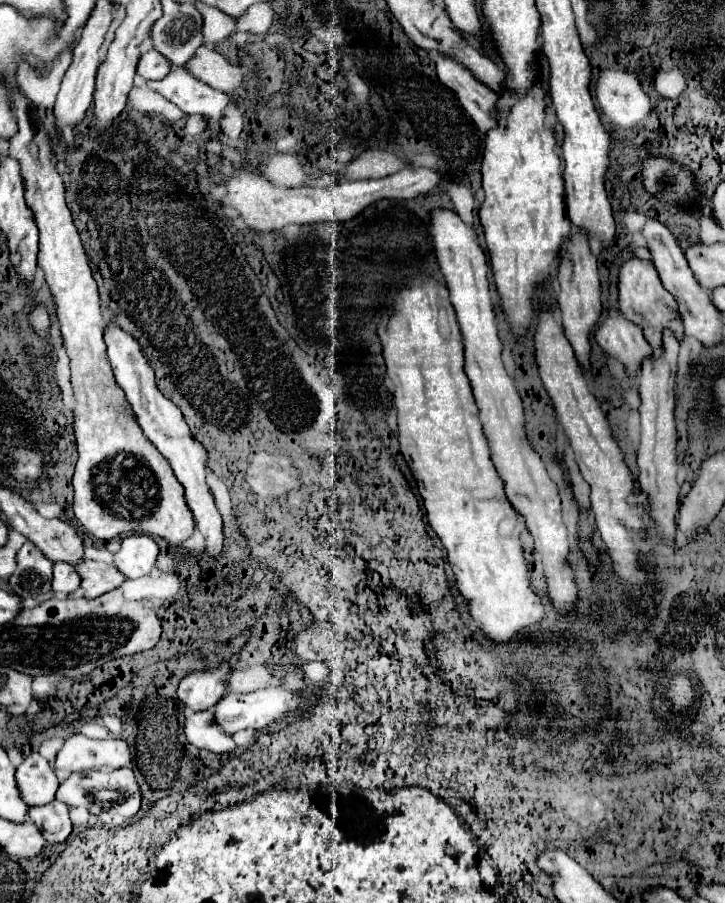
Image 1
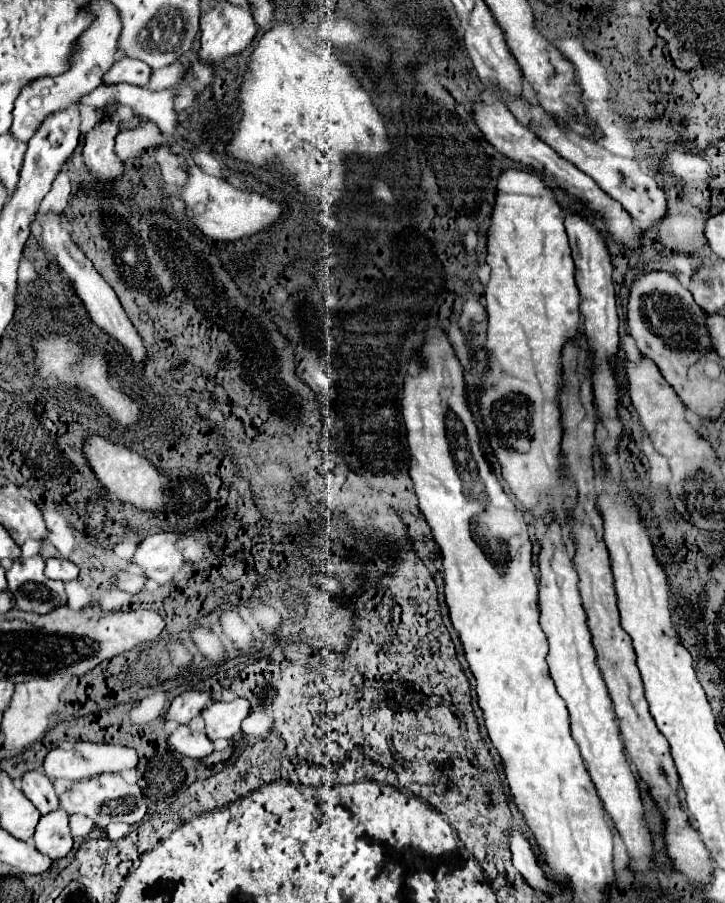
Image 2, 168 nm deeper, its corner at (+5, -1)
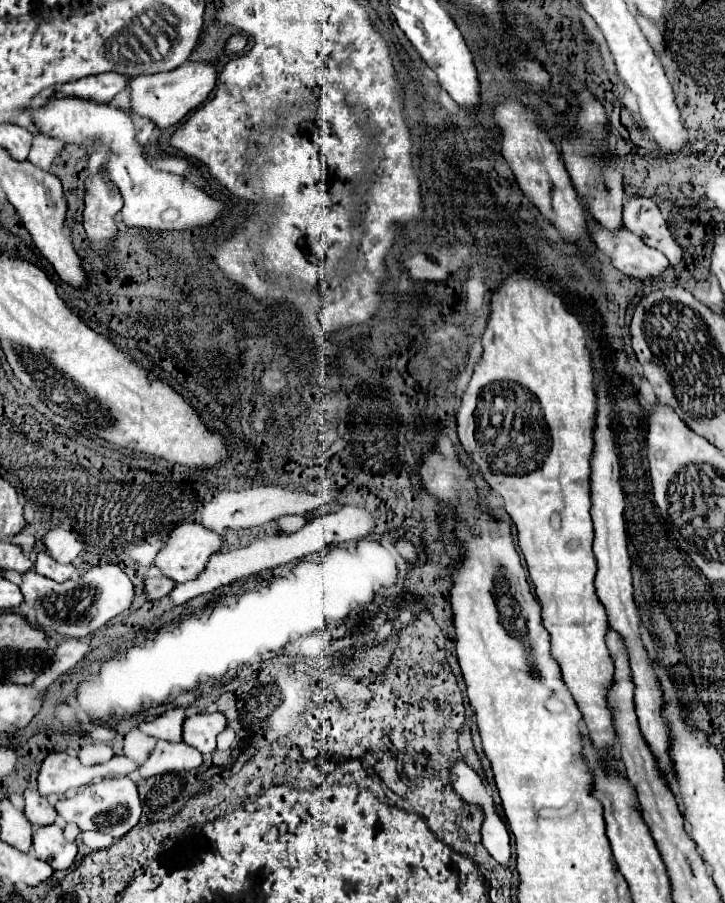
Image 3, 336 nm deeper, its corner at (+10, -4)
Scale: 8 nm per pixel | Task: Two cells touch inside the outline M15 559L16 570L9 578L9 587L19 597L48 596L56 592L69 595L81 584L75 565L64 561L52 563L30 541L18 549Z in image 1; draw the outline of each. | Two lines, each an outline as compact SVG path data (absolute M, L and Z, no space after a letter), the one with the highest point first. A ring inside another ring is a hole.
M30 541L16 553L16 570L9 578L9 587L19 597L52 594L53 563Z
M64 561L53 563L52 594L56 592L72 594L78 590L80 584L81 576L78 574L75 565Z

